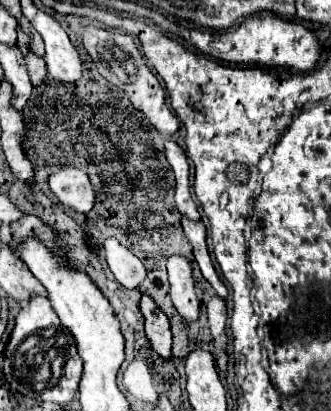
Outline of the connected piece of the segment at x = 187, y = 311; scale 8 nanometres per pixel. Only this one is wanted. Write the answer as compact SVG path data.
M170 256L166 266L170 276L170 296L178 314L186 320L196 320L200 312L200 300L196 298L190 260L186 256Z

